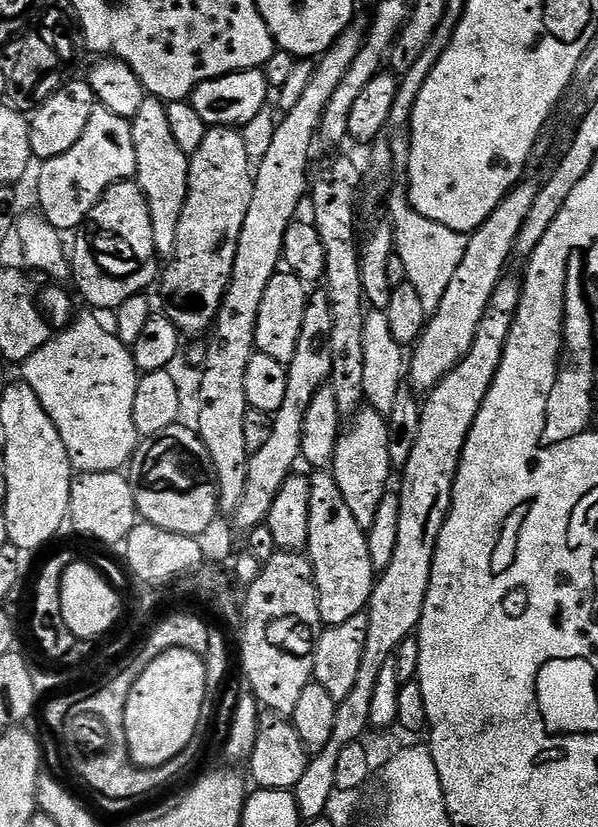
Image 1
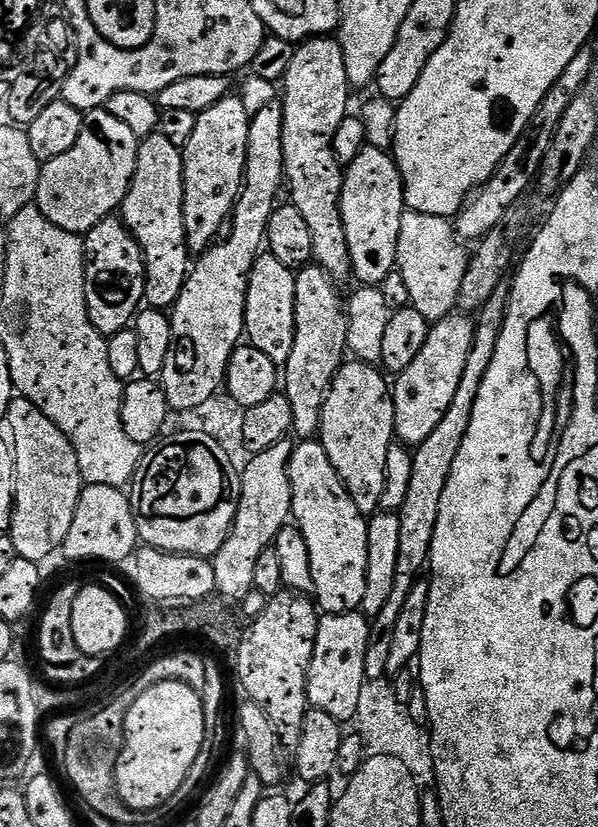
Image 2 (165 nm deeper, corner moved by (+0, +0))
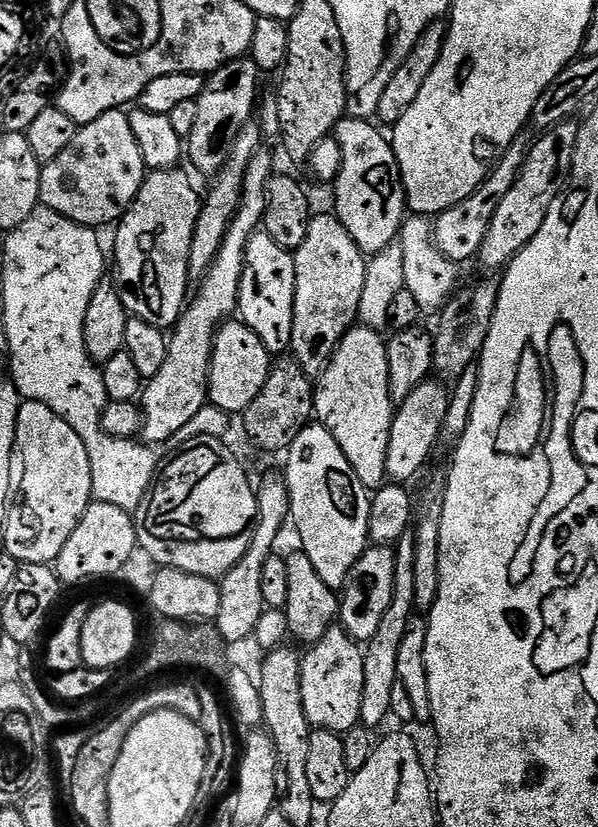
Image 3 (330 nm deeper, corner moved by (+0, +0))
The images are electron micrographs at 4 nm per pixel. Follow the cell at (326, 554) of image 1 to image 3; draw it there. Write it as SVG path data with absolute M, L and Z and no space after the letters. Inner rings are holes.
M318 422L307 424L289 446L288 459L288 497L292 503L290 520L296 523L300 535L299 547L310 558L318 578L333 590L343 589L346 578L358 562L358 558L370 546L368 523L370 522L369 489L358 482L358 474L346 462L346 454L334 442L334 434Z

